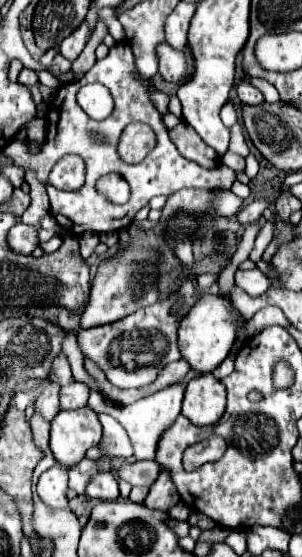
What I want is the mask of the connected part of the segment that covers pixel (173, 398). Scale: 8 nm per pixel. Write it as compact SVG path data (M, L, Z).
M177 382L177 384L171 384L163 390L157 390L155 394L149 394L129 406L119 406L119 404L111 404L109 400L101 398L99 392L91 392L91 398L89 398L89 408L93 408L97 414L109 414L113 418L117 418L129 438L131 438L131 444L133 444L133 456L135 458L155 458L155 448L157 448L157 438L161 436L161 430L165 430L165 426L169 426L169 422L173 422L179 414L181 414L181 402L183 402L183 392L185 392L185 386L183 382Z

